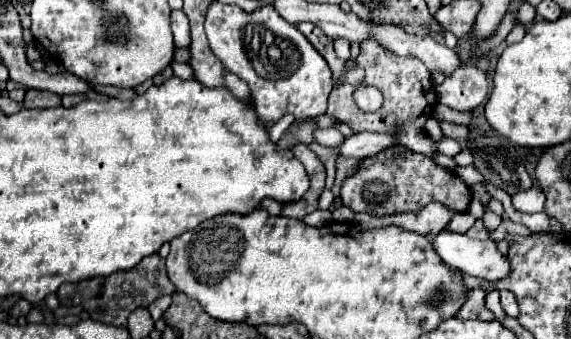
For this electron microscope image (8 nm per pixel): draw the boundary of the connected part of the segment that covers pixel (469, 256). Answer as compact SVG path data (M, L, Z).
M443 228L437 234L427 234L427 240L445 264L469 276L495 282L509 274L509 262L503 254L499 254L493 240L475 240L449 228Z

